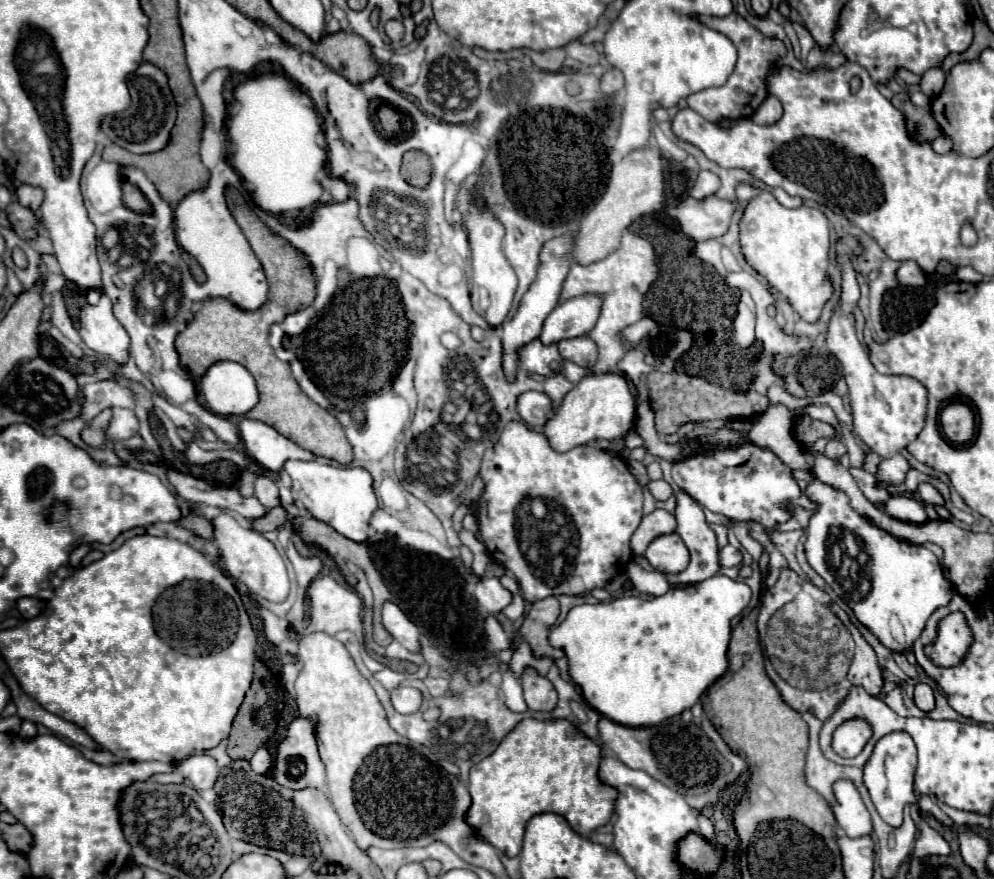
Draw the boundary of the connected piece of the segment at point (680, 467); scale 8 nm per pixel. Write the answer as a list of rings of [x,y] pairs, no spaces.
[[[744,443],[736,449],[716,449],[712,455],[698,453],[676,461],[672,479],[682,491],[710,511],[738,521],[756,521],[764,527],[784,523],[790,517],[786,501],[800,497],[800,487],[796,485],[792,471],[772,451],[760,449],[754,443]]]

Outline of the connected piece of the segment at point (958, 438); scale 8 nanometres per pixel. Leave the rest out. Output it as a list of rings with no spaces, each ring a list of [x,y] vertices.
[[[948,401],[940,409],[940,429],[948,443],[966,445],[974,439],[976,431],[976,413],[968,403]]]

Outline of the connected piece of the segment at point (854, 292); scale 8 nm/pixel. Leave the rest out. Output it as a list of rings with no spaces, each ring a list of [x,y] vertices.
[[[844,239],[838,243],[838,253],[840,253],[840,265],[842,265],[842,301],[840,301],[840,311],[834,313],[828,329],[828,349],[838,357],[844,369],[844,379],[848,385],[848,397],[850,397],[850,409],[852,409],[852,421],[854,421],[854,433],[880,457],[880,465],[876,471],[876,481],[878,485],[886,487],[890,483],[904,483],[906,473],[910,471],[910,463],[906,461],[900,451],[912,443],[918,433],[924,427],[926,421],[926,389],[922,383],[910,377],[892,377],[892,375],[882,375],[874,369],[874,365],[868,359],[868,351],[860,345],[854,333],[854,307],[858,303],[860,291],[858,291],[858,281],[856,273],[852,271],[850,261],[854,255],[858,255],[862,249],[854,239]]]

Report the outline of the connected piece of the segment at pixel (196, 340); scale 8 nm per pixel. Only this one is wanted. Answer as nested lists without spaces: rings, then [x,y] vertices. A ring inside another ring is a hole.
[[[212,297],[206,299],[200,311],[194,313],[192,323],[184,329],[184,333],[176,337],[174,347],[180,353],[178,357],[182,365],[188,365],[188,369],[192,369],[190,379],[196,387],[200,385],[200,377],[216,361],[236,361],[244,365],[256,379],[260,391],[260,401],[252,409],[252,419],[274,427],[280,435],[292,439],[302,449],[312,451],[316,457],[326,457],[348,465],[352,461],[352,447],[344,435],[342,425],[336,421],[334,415],[330,415],[326,409],[322,409],[302,393],[290,373],[290,365],[274,355],[274,349],[268,343],[270,327],[274,323],[280,323],[278,315],[268,313],[268,309],[264,309],[264,313],[242,311],[224,297]]]

